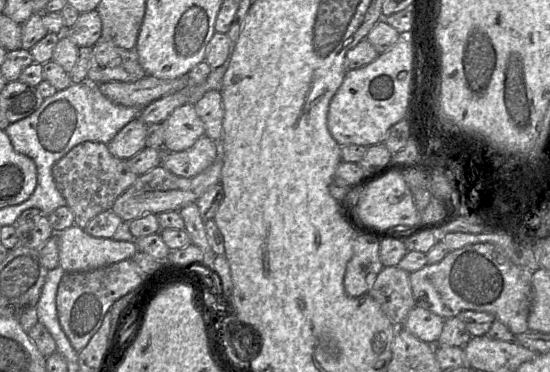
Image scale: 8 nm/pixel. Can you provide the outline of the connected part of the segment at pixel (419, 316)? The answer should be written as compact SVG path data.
M415 306L402 326L419 340L435 345L442 333L445 319L423 308Z

